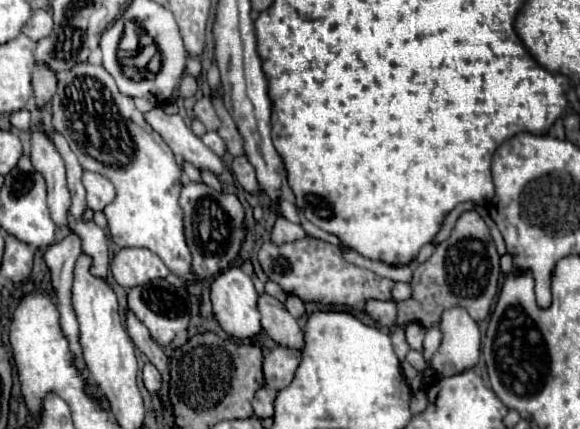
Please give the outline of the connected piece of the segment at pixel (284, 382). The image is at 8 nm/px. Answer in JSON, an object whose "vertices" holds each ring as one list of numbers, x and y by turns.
{"vertices":[[287,346,273,348,263,362,263,374,265,374,267,386,275,390,289,386,299,366,299,360,301,360,301,354,295,348,287,348]]}

